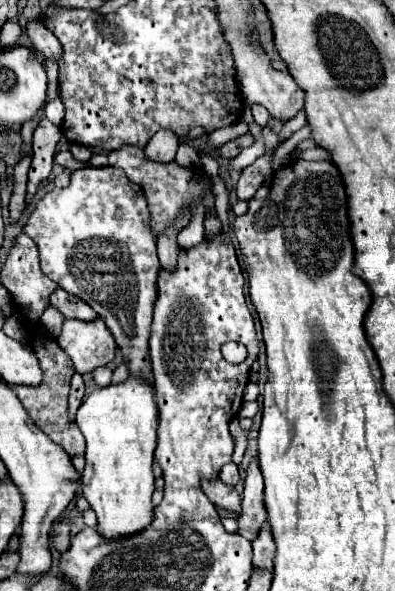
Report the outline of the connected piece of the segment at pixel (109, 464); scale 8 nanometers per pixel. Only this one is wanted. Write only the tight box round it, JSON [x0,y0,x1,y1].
[77,373,159,539]

